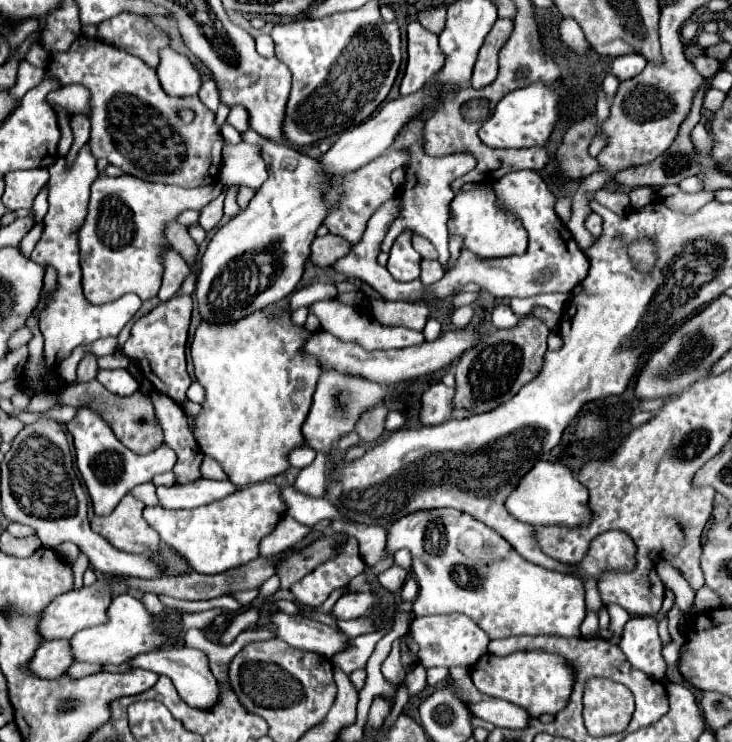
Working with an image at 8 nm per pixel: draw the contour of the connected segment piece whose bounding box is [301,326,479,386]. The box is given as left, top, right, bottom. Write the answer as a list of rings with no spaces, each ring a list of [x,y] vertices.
[[[467,326],[463,330],[445,332],[435,342],[423,342],[419,346],[401,348],[401,350],[373,350],[373,352],[367,352],[357,342],[343,342],[337,336],[325,332],[325,330],[317,330],[305,340],[301,352],[317,358],[321,370],[337,370],[339,374],[349,374],[349,376],[357,376],[357,378],[365,378],[365,380],[383,384],[383,386],[391,386],[391,384],[413,380],[413,378],[419,378],[419,376],[425,376],[425,374],[431,374],[431,372],[437,372],[437,370],[449,366],[465,350],[475,346],[477,334],[479,334],[477,328]]]

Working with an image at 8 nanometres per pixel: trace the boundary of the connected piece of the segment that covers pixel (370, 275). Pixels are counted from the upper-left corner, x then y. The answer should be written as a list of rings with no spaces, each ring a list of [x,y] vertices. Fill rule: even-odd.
[[[399,198],[387,200],[387,202],[371,216],[371,220],[367,222],[367,230],[365,230],[363,238],[361,238],[357,244],[351,244],[349,254],[345,254],[343,258],[339,258],[339,260],[333,264],[333,270],[339,272],[339,274],[343,274],[345,278],[357,278],[357,280],[369,284],[369,286],[371,286],[375,292],[379,292],[385,300],[407,300],[407,302],[409,302],[409,300],[421,300],[421,298],[425,298],[425,286],[423,286],[419,280],[413,280],[413,282],[407,282],[407,284],[405,284],[405,282],[395,282],[395,280],[391,278],[391,274],[387,272],[387,268],[377,264],[377,254],[379,254],[381,240],[383,240],[383,236],[385,236],[385,232],[387,232],[389,222],[397,216],[397,212],[399,212]]]

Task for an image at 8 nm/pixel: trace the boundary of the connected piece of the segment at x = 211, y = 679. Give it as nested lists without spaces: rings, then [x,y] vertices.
[[[163,646],[163,648],[157,648],[153,652],[143,652],[143,654],[137,654],[133,656],[129,662],[127,662],[131,668],[143,668],[143,670],[151,670],[155,674],[163,674],[167,678],[171,678],[173,686],[177,688],[179,696],[189,704],[189,706],[195,706],[195,708],[209,708],[217,702],[219,698],[219,692],[217,692],[217,680],[215,676],[211,674],[209,670],[209,662],[207,662],[207,656],[201,652],[201,650],[195,650],[195,648],[175,648],[175,646]]]

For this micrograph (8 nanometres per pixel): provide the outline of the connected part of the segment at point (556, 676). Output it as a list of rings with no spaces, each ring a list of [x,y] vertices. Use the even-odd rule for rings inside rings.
[[[521,650],[509,656],[485,654],[477,660],[475,666],[471,666],[469,674],[481,694],[519,704],[535,718],[541,714],[555,716],[561,712],[567,706],[575,684],[573,664],[567,658],[547,650]]]

